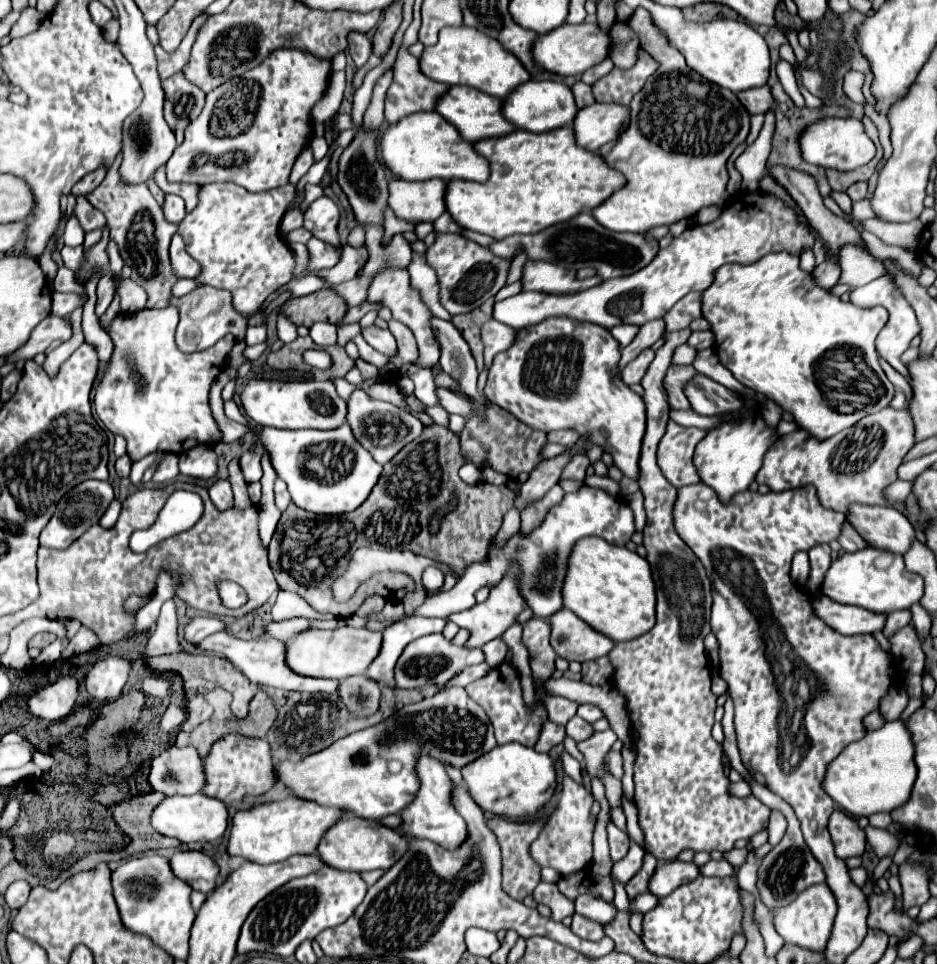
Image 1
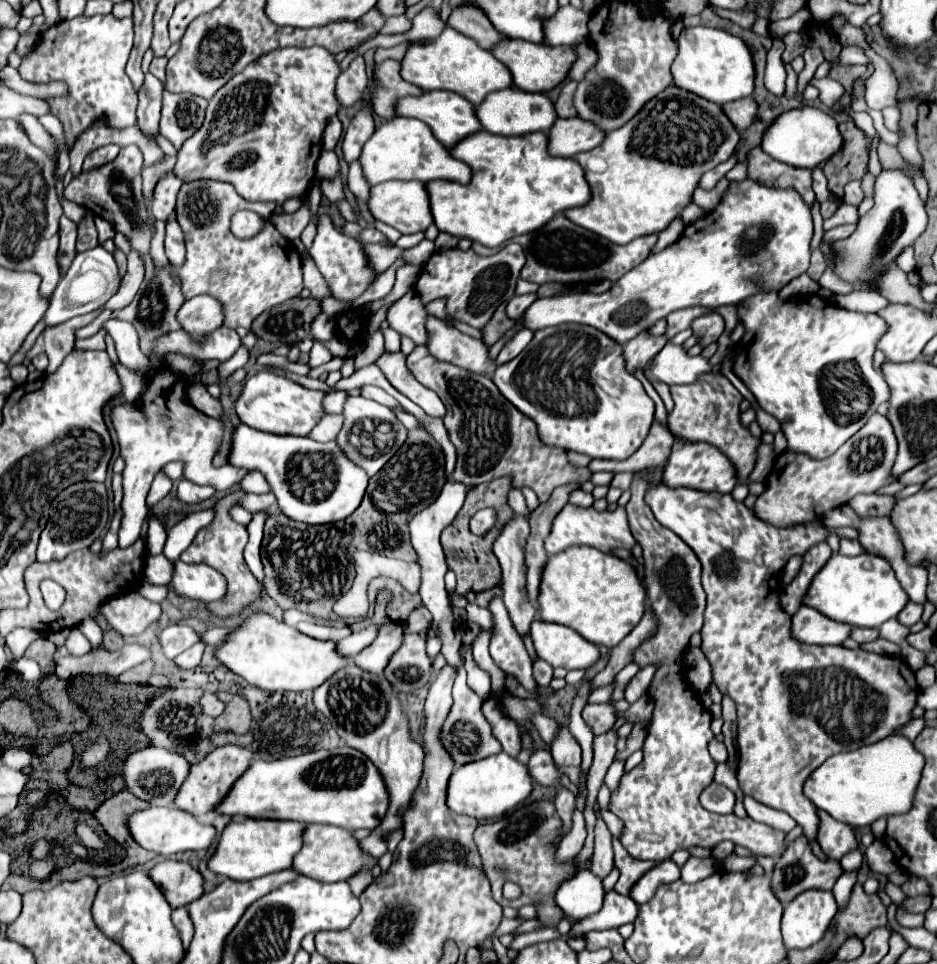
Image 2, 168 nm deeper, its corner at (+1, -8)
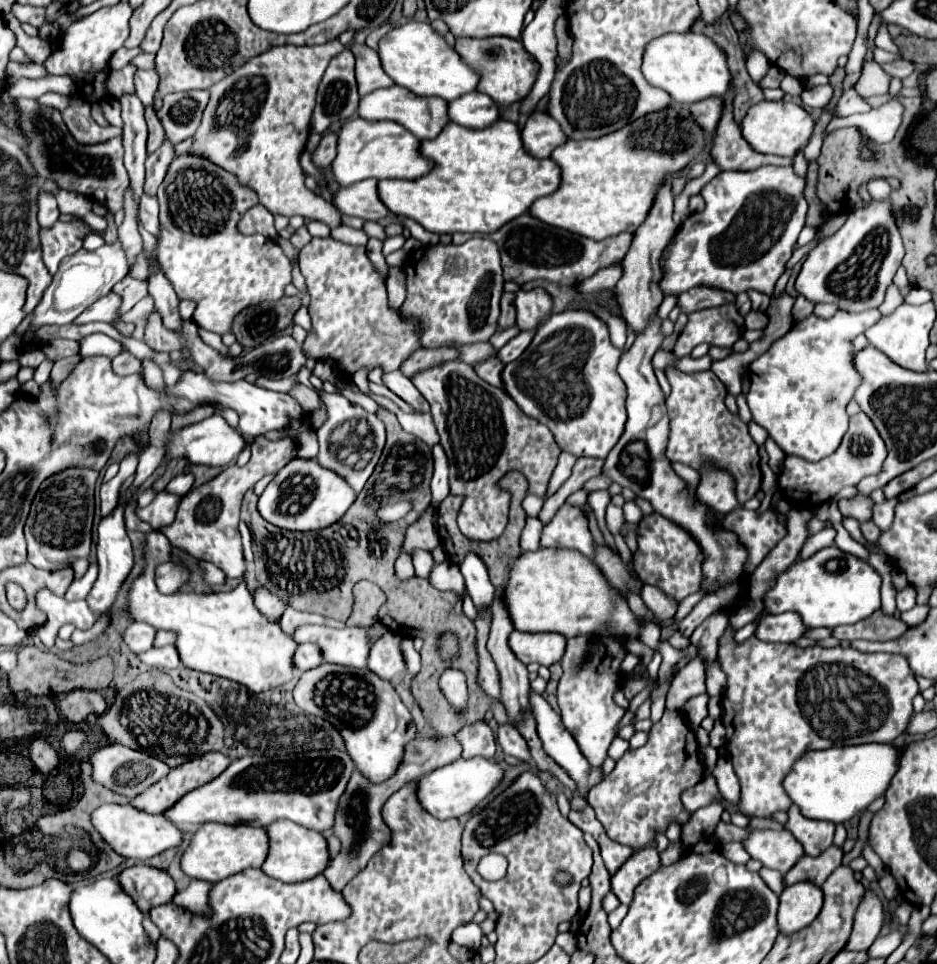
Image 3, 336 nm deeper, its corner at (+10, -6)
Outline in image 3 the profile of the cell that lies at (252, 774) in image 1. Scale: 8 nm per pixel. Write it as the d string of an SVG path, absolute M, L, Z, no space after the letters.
M211 752L193 758L183 766L173 768L167 778L159 780L155 786L151 786L151 790L145 790L143 796L133 800L133 804L149 814L163 814L171 806L175 806L187 792L215 780L229 764L231 758L223 752Z

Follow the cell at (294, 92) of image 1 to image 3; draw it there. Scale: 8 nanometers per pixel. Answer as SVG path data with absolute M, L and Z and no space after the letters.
M339 40L325 42L321 46L275 46L239 66L233 74L225 76L221 82L211 86L211 98L203 112L201 126L193 136L191 154L201 156L219 168L237 176L241 186L247 186L259 194L259 202L273 214L293 216L299 214L303 218L321 220L327 226L335 228L341 224L341 218L331 202L311 192L305 186L305 172L299 164L299 156L307 144L307 136L311 132L311 114L315 108L315 96L319 82L323 78L325 68L331 58L335 58L343 50Z

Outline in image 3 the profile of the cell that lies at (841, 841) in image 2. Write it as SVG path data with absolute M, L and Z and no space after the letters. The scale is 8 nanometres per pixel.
M791 806L789 820L785 828L803 844L805 854L819 856L833 844L835 836L835 824L833 822L817 822L811 818L805 818L797 806Z

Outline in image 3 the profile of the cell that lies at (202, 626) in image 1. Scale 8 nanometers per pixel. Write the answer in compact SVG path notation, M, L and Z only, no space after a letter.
M135 622L135 624L129 624L129 628L123 632L123 638L133 652L147 652L153 648L155 634L157 634L157 628L145 622Z

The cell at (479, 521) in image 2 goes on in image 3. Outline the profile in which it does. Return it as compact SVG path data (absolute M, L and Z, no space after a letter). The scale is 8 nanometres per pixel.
M449 360L419 370L411 376L411 382L431 406L439 442L449 460L451 494L465 498L457 518L459 530L471 540L499 538L507 524L511 496L495 486L497 480L509 470L519 470L529 482L529 494L543 498L561 448L555 444L547 426L527 418L501 388L481 380L465 362Z

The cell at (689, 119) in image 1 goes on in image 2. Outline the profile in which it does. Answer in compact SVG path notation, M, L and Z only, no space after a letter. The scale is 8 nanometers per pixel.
M670 86L652 98L628 124L606 134L598 148L574 156L574 160L584 168L584 176L592 188L592 200L580 208L570 208L564 212L564 216L568 216L568 220L574 224L580 224L582 228L588 228L590 232L596 232L598 236L604 236L616 244L626 244L638 236L662 232L684 210L700 182L700 176L720 162L726 162L732 156L738 140L740 136L736 128L718 104Z

